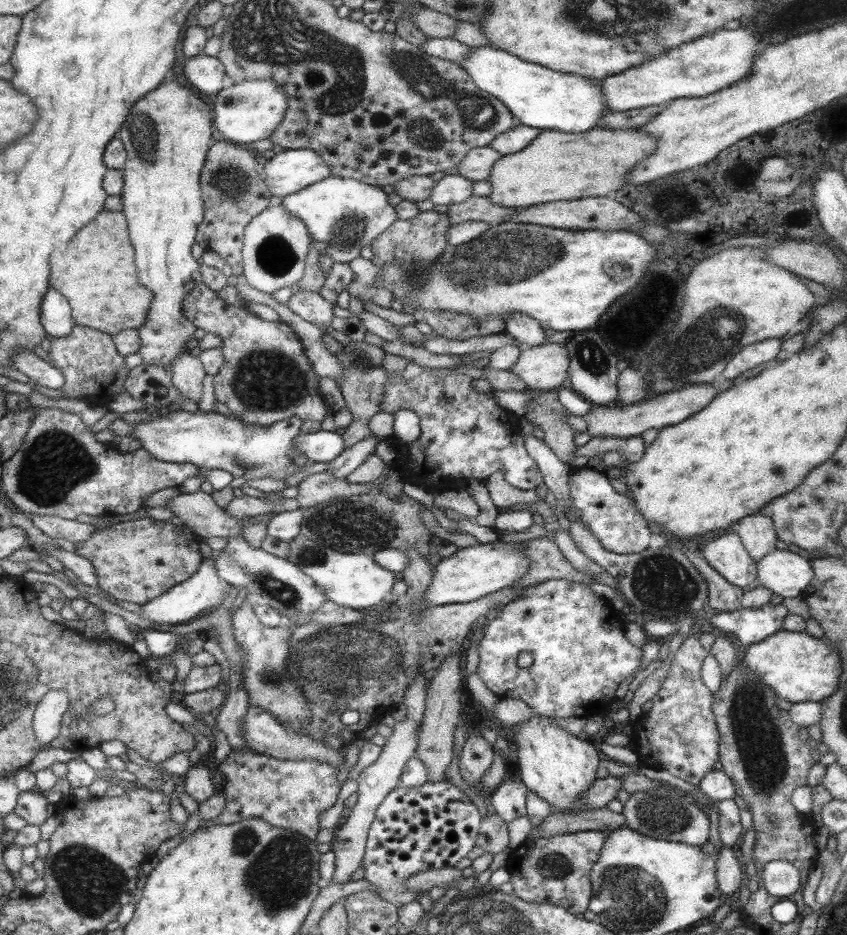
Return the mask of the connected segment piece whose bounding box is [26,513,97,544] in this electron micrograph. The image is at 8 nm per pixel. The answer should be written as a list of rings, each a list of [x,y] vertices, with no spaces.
[[[29,513],[26,515],[29,516],[35,527],[53,540],[65,539],[77,544],[89,540],[91,535],[97,531],[95,526],[78,522],[75,519],[35,513]]]

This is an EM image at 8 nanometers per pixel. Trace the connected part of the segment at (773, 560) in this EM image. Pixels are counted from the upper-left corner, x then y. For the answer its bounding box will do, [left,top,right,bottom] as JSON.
[755,550,814,598]

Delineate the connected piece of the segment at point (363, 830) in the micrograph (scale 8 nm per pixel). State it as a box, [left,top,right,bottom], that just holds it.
[329,668,425,883]

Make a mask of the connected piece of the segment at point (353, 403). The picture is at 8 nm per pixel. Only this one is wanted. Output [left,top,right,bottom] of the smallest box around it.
[334,342,388,448]

